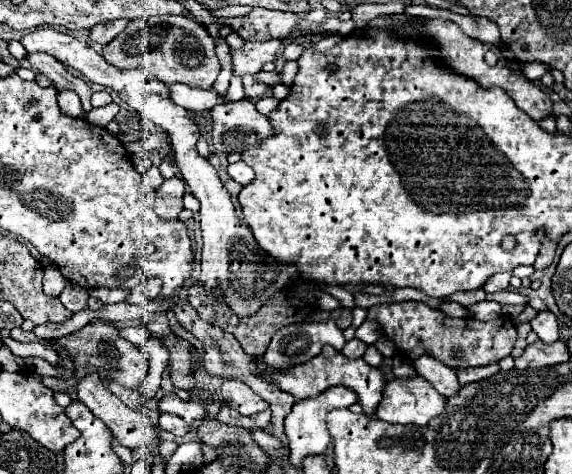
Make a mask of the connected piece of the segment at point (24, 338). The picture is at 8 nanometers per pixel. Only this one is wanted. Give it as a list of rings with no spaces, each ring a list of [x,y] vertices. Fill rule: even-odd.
[[[89,323],[83,329],[67,335],[67,337],[61,337],[61,339],[39,339],[35,333],[25,333],[23,329],[17,327],[17,329],[11,331],[11,339],[19,341],[19,343],[35,341],[35,343],[41,343],[41,345],[59,345],[59,347],[65,347],[73,355],[75,365],[79,369],[95,371],[101,377],[105,377],[109,381],[115,381],[115,383],[119,383],[125,389],[137,389],[139,383],[149,373],[149,357],[143,351],[143,347],[137,347],[135,343],[129,343],[127,339],[123,339],[113,325],[111,325],[111,329],[99,329],[95,323]]]

